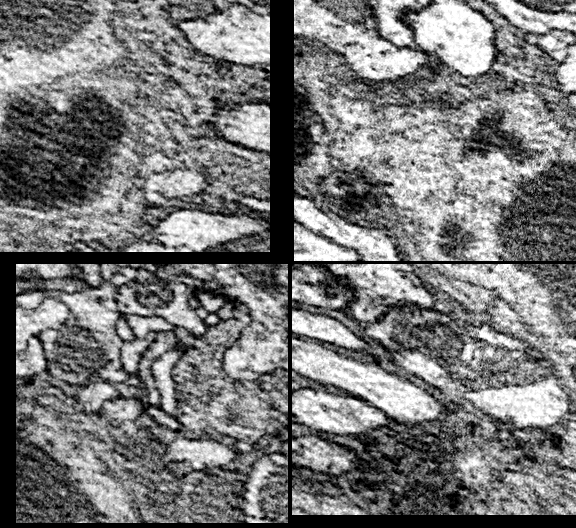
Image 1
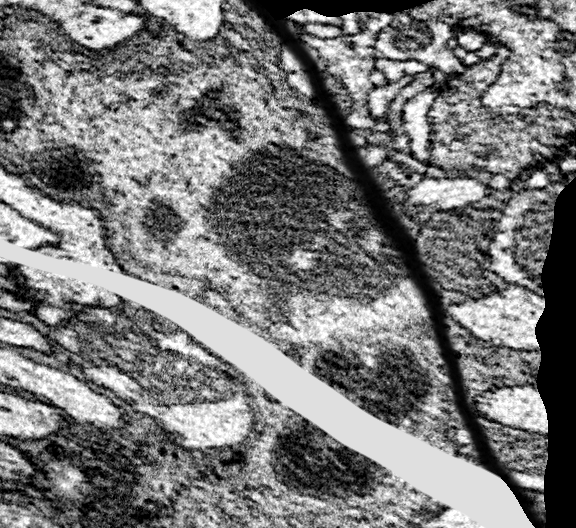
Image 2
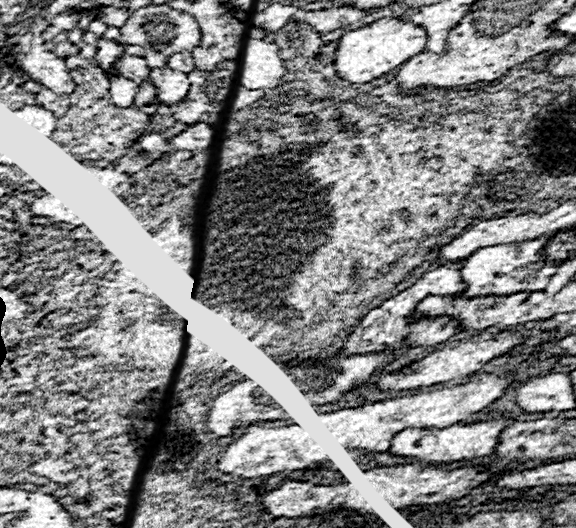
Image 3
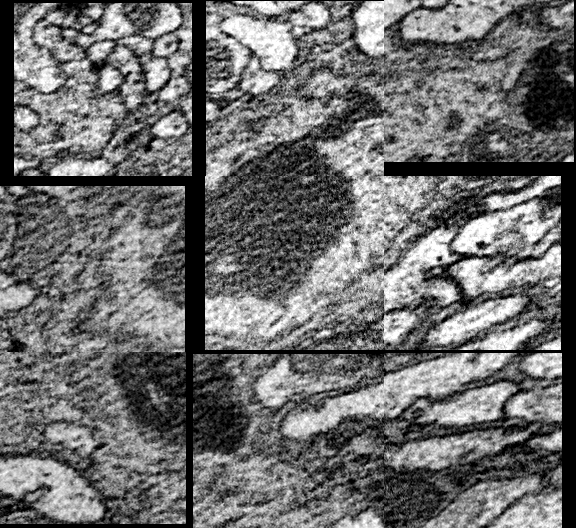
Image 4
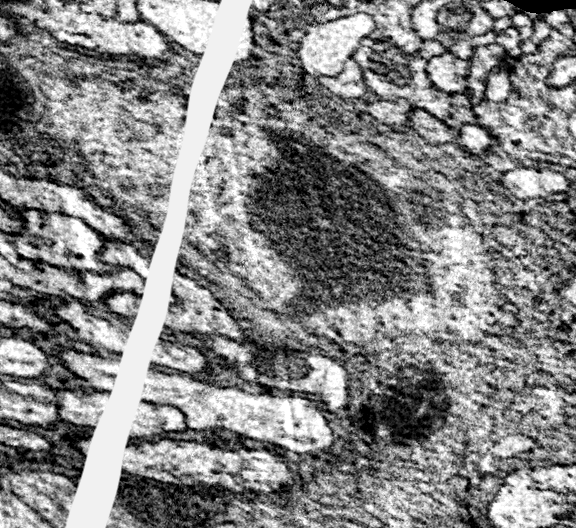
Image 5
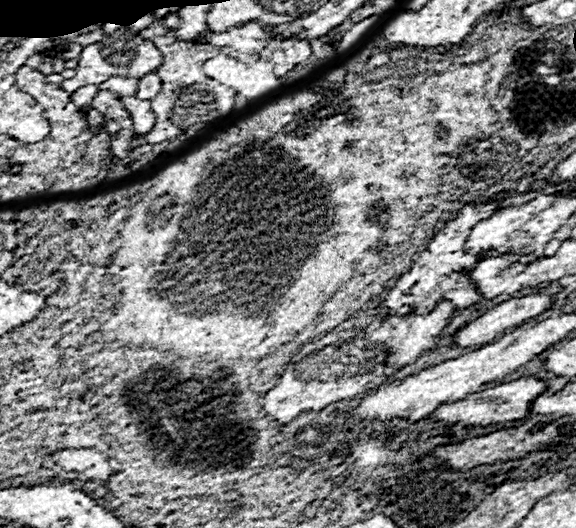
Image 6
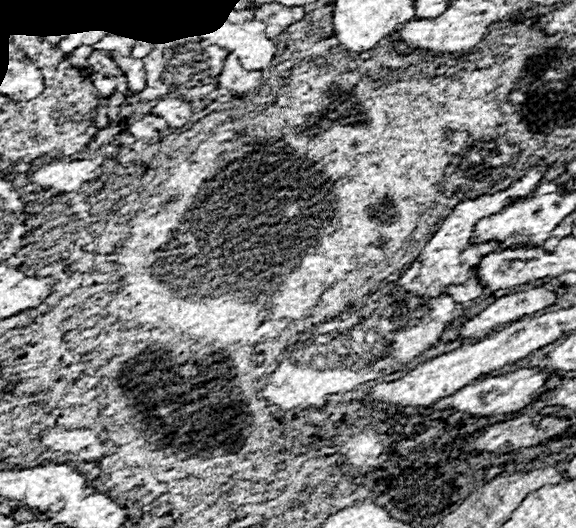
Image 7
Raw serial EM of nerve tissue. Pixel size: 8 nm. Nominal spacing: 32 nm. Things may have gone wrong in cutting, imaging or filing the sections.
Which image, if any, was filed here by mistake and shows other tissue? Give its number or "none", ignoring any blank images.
none

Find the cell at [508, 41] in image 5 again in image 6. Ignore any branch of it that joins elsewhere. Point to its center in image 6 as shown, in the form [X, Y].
[82, 99]

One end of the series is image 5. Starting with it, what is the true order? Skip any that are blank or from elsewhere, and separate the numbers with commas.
5, 3, 4, 6, 7, 1, 2

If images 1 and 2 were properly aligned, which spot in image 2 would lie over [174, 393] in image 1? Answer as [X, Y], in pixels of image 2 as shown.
[425, 135]

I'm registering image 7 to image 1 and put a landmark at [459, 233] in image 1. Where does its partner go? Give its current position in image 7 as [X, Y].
[377, 206]

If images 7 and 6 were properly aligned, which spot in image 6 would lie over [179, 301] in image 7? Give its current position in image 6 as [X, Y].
[181, 318]

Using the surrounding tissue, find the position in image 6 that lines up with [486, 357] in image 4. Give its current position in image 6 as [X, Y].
[504, 356]

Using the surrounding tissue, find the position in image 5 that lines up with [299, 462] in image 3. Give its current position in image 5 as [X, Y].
[256, 433]

